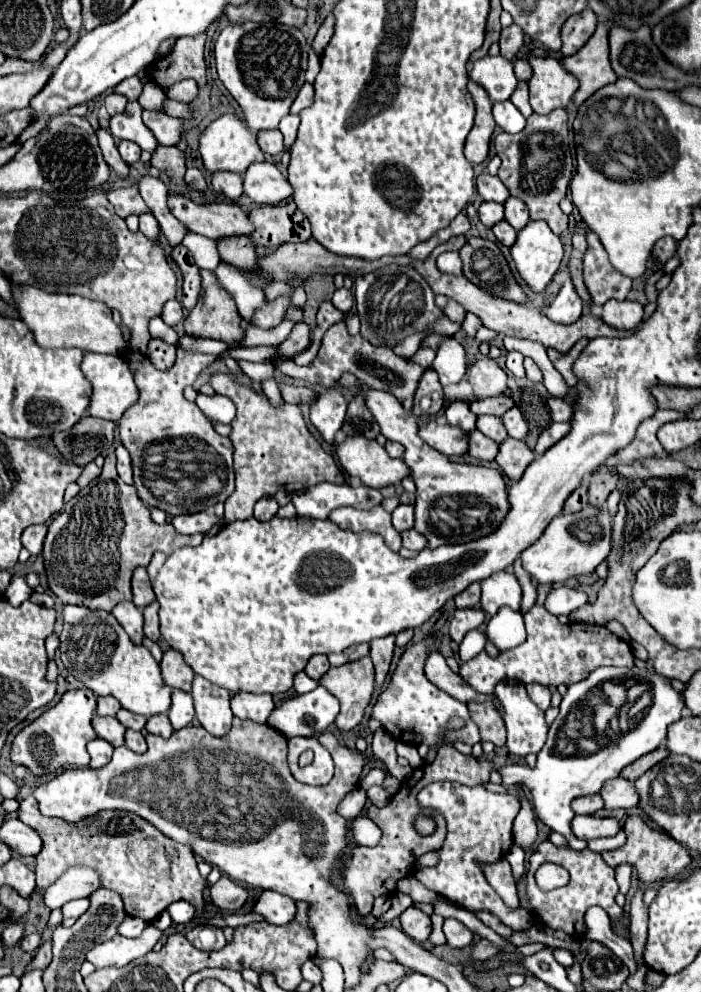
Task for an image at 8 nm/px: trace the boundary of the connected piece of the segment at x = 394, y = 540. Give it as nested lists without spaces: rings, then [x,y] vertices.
[[[382,505],[370,509],[370,511],[358,511],[354,507],[340,507],[336,511],[332,511],[330,521],[336,523],[338,527],[346,529],[346,531],[370,531],[376,535],[382,535],[386,545],[392,551],[400,551],[400,533],[394,529],[392,521],[390,521],[390,513],[386,513],[382,509]]]

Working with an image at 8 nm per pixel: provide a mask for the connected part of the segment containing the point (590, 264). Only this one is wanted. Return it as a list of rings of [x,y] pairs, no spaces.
[[[588,233],[588,249],[584,253],[584,283],[592,297],[592,305],[604,305],[610,299],[626,299],[632,279],[616,271],[596,235]]]

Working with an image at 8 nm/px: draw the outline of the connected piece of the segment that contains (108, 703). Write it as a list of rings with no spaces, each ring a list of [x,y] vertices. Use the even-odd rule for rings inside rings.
[[[98,697],[98,715],[116,715],[120,711],[120,703],[114,697]]]

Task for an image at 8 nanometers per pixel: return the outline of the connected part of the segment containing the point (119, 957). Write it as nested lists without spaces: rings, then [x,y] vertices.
[[[152,925],[138,939],[128,939],[128,937],[116,935],[110,941],[98,943],[94,949],[90,949],[86,953],[86,959],[94,963],[96,968],[122,967],[122,965],[128,965],[132,959],[138,959],[138,957],[144,957],[146,953],[150,953],[160,937],[162,937],[162,931],[158,931]]]

